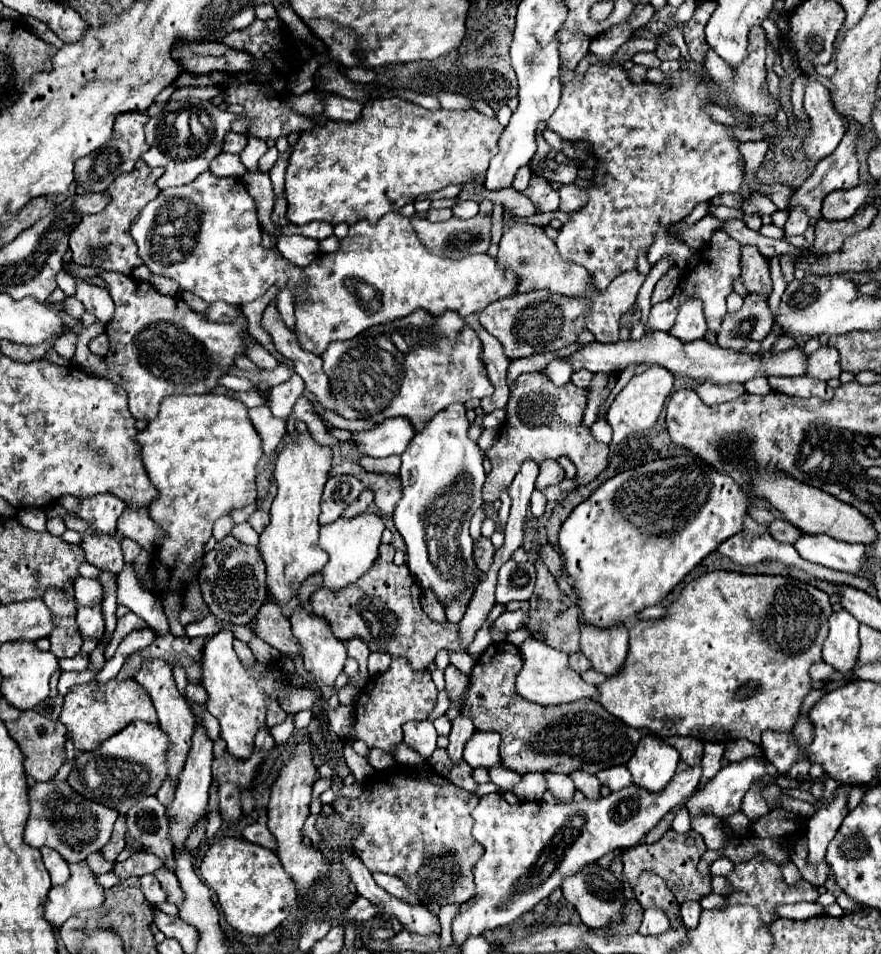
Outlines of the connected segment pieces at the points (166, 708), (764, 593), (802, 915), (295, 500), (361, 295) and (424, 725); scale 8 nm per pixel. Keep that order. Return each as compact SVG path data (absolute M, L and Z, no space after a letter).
M150 661L150 663L144 663L142 669L138 671L138 675L134 677L144 689L146 693L150 695L156 711L158 711L158 721L160 721L160 729L164 733L168 733L170 737L170 749L166 753L166 761L168 761L168 779L178 785L178 775L184 767L184 761L186 761L186 755L190 751L190 745L192 745L192 735L196 731L196 719L194 719L194 713L190 711L186 699L178 693L176 689L176 683L174 683L174 677L172 677L172 667L168 663L162 663L162 661Z
M730 571L708 572L694 581L690 581L682 591L680 597L666 609L664 617L656 621L634 621L630 627L630 647L624 665L620 667L614 677L608 677L602 685L598 685L598 703L610 711L614 717L622 719L626 725L634 729L648 729L660 737L694 737L694 739L710 739L714 743L734 741L734 739L748 739L754 745L760 743L764 731L780 731L788 733L800 717L800 707L804 697L812 691L812 677L810 667L822 661L822 643L826 639L826 623L832 615L830 599L824 591L812 587L810 583L792 579L792 577L774 577L774 575L740 575Z
M802 901L802 903L792 903L792 905L782 905L778 909L778 915L780 917L792 917L792 919L810 919L810 917L818 917L824 913L824 907L818 905L818 903L808 903L808 901Z
M294 431L288 435L284 449L278 453L274 467L274 481L278 493L272 501L270 523L260 535L260 553L266 563L268 589L278 605L290 599L292 583L302 583L306 577L314 575L326 565L326 553L318 545L318 515L320 515L320 495L328 473L332 469L332 449L316 443L312 433Z
M388 213L374 225L370 225L366 219L350 225L350 233L342 239L340 251L318 255L304 271L310 279L310 295L306 295L306 303L294 305L296 337L300 347L314 355L322 355L334 341L348 341L372 325L406 317L414 309L426 309L430 315L456 311L460 317L480 313L488 303L516 295L520 283L512 271L500 267L488 253L468 255L464 259L448 259L430 253L412 229L410 219L402 217L400 213Z
M408 721L404 725L404 743L424 759L428 759L436 749L436 737L432 721Z

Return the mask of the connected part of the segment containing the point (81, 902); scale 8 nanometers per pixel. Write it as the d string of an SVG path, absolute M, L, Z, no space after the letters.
M86 861L70 863L70 879L64 885L54 885L44 903L44 917L62 927L66 919L84 909L96 909L104 903L104 889L98 885L96 875Z

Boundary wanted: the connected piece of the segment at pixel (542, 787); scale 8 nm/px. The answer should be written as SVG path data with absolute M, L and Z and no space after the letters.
M526 773L512 789L512 793L520 801L540 801L544 791L546 791L546 775L544 773Z

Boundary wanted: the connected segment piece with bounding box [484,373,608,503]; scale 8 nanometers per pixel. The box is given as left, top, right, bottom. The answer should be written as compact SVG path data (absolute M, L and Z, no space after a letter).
M524 373L518 377L514 391L510 393L510 401L506 405L508 417L506 423L502 425L502 435L500 439L486 451L486 457L492 463L492 471L486 475L486 483L484 483L484 501L492 503L500 497L500 491L506 491L508 485L512 483L514 475L518 473L520 465L526 459L532 459L536 463L542 463L544 459L560 459L560 457L568 457L574 465L576 465L576 483L580 485L588 485L600 471L606 469L608 465L608 445L596 441L592 437L590 427L582 425L582 417L584 417L584 409L586 409L586 391L574 387L572 383L564 385L564 387L556 387L544 373Z

